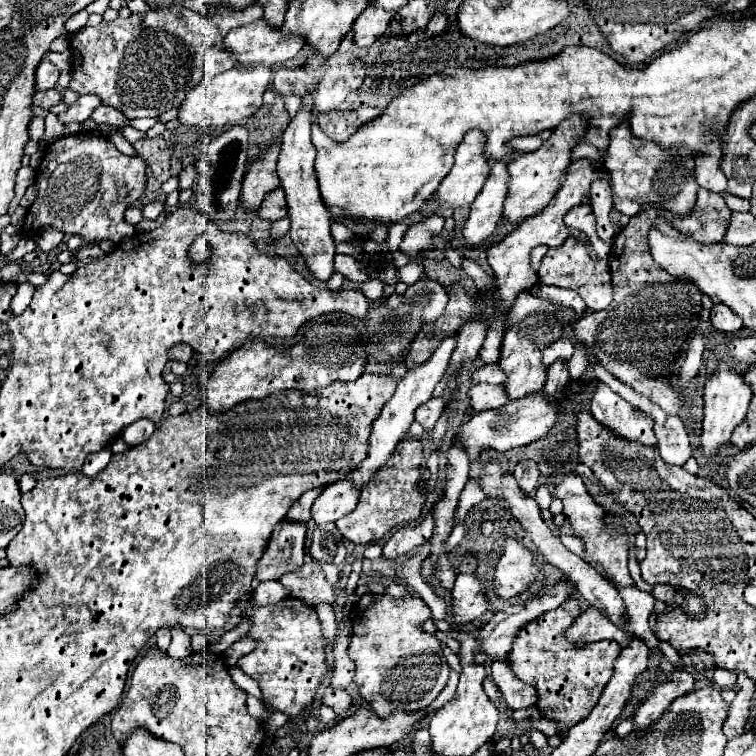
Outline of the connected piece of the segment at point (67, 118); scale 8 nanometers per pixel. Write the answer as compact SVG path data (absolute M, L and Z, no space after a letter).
M80 95L78 101L74 105L70 105L64 113L60 113L60 121L62 123L84 123L86 119L90 119L90 115L94 113L94 109L100 105L100 97L96 95Z

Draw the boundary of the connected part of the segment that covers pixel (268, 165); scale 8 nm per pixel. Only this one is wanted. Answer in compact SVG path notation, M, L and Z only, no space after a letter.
M274 141L270 147L262 151L262 155L248 169L242 183L242 201L252 211L258 211L264 195L280 187L280 179L276 175L276 161L280 153L280 141Z

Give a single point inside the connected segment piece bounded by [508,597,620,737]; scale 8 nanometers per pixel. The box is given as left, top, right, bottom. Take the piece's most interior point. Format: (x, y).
(569, 678)

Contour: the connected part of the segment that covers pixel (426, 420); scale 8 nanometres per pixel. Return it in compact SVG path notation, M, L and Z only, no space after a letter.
M432 397L430 401L426 401L424 405L420 405L416 409L416 421L424 427L424 429L434 429L434 423L438 421L438 417L442 415L446 403L444 397Z

